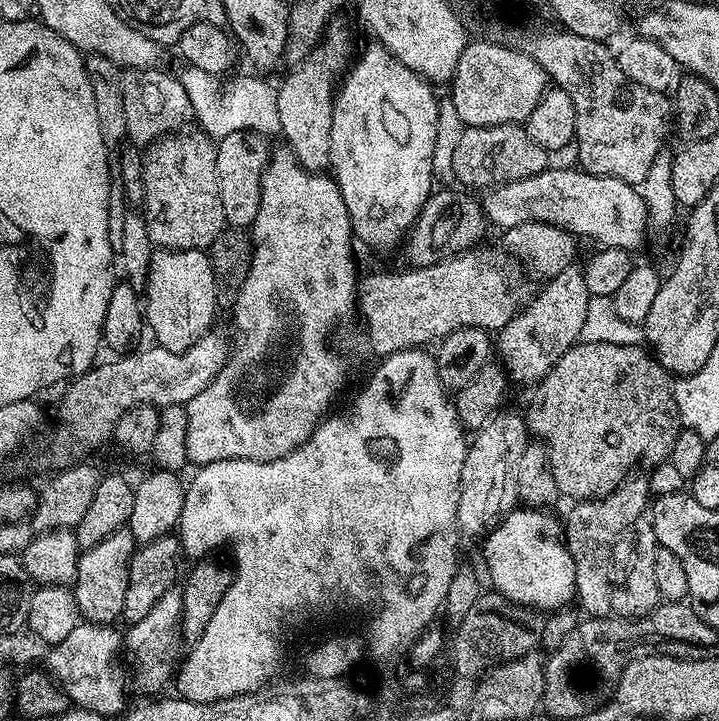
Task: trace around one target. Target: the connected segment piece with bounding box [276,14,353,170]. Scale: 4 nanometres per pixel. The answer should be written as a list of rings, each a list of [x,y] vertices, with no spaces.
[[[337,14],[328,21],[328,27],[324,29],[316,49],[301,64],[295,65],[284,81],[279,81],[276,90],[279,135],[284,136],[283,143],[291,148],[297,162],[309,170],[324,170],[329,167],[332,101],[336,99],[337,81],[345,75],[353,55],[352,32],[344,25],[342,16]]]

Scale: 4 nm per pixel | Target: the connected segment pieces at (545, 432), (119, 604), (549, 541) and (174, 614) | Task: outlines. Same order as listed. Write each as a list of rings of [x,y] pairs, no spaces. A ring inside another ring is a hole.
[[[577,342],[572,345],[571,350],[562,354],[562,358],[558,358],[556,365],[545,374],[539,384],[535,385],[533,392],[536,393],[533,394],[532,401],[528,404],[528,412],[526,411],[528,431],[548,449],[548,465],[554,474],[554,482],[558,482],[561,497],[564,498],[568,498],[568,496],[576,496],[572,498],[599,498],[610,494],[623,480],[627,480],[633,475],[632,467],[643,456],[648,466],[665,463],[672,455],[674,438],[678,438],[678,434],[682,430],[678,406],[676,405],[673,377],[660,365],[660,361],[647,347],[638,344],[614,346],[608,342],[590,342],[589,344]]]
[[[126,526],[110,538],[102,538],[98,546],[81,551],[74,591],[81,617],[89,624],[112,624],[121,619],[126,602],[126,582],[130,578],[130,562],[138,545]]]
[[[517,506],[500,521],[487,536],[483,537],[484,562],[487,579],[491,587],[502,593],[507,600],[515,604],[523,604],[525,608],[537,610],[557,610],[567,608],[573,603],[576,595],[576,567],[574,558],[564,543],[564,525],[552,517],[553,513],[539,508]]]
[[[173,586],[162,598],[158,598],[158,604],[146,618],[138,622],[128,624],[122,636],[122,652],[130,665],[131,675],[134,677],[134,688],[140,692],[145,692],[145,697],[152,698],[164,687],[169,687],[170,681],[175,677],[178,671],[178,665],[182,660],[182,633],[180,623],[182,622],[182,598],[181,589]],[[132,663],[132,668],[131,664]],[[133,672],[133,673],[132,673]],[[136,675],[136,680],[135,676]]]

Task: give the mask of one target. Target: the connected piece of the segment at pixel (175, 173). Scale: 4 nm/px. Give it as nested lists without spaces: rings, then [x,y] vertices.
[[[177,130],[169,135],[161,136],[160,139],[155,140],[153,144],[147,145],[146,151],[143,153],[144,157],[144,182],[145,182],[145,200],[142,207],[142,215],[148,233],[152,239],[153,245],[160,250],[171,250],[174,252],[181,252],[182,250],[194,250],[195,248],[201,250],[211,249],[212,244],[219,238],[226,230],[224,223],[224,215],[222,214],[222,198],[218,194],[218,174],[216,173],[216,146],[217,141],[212,137],[207,136],[206,133],[199,130]]]

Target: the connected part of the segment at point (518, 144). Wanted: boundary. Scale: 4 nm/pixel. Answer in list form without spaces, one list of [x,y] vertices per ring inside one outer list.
[[[499,124],[492,127],[466,126],[453,153],[453,179],[463,187],[490,190],[544,172],[550,154],[531,138],[527,127],[520,124]]]

